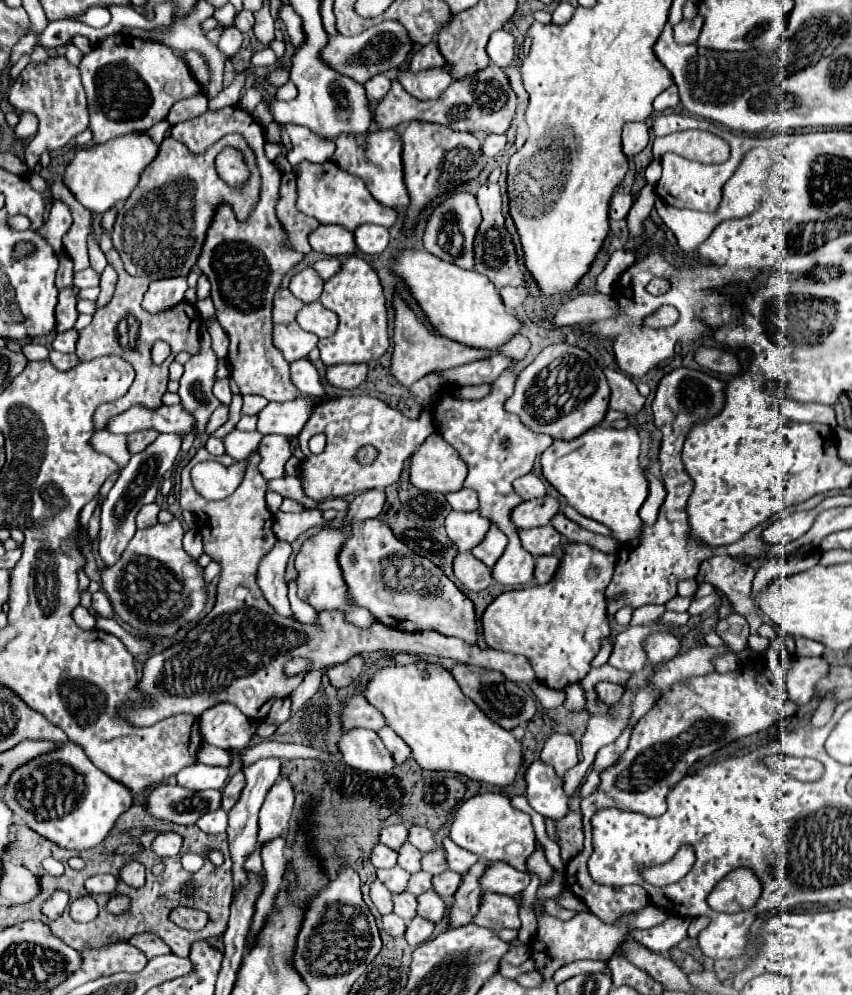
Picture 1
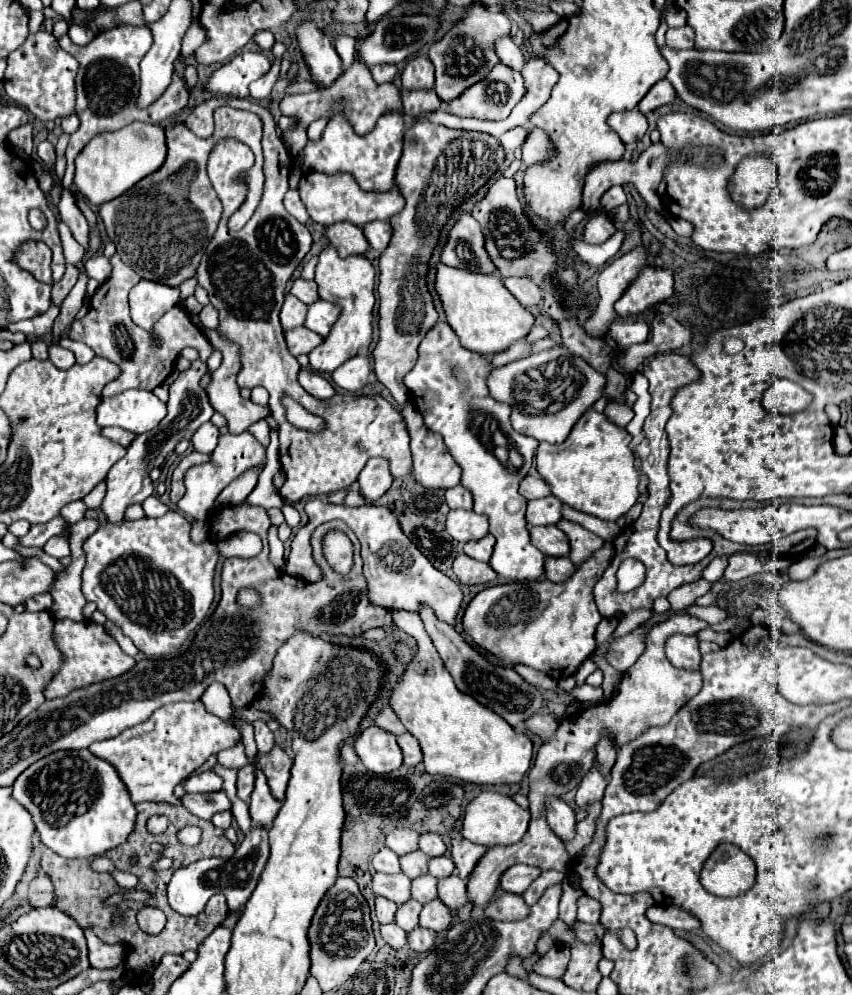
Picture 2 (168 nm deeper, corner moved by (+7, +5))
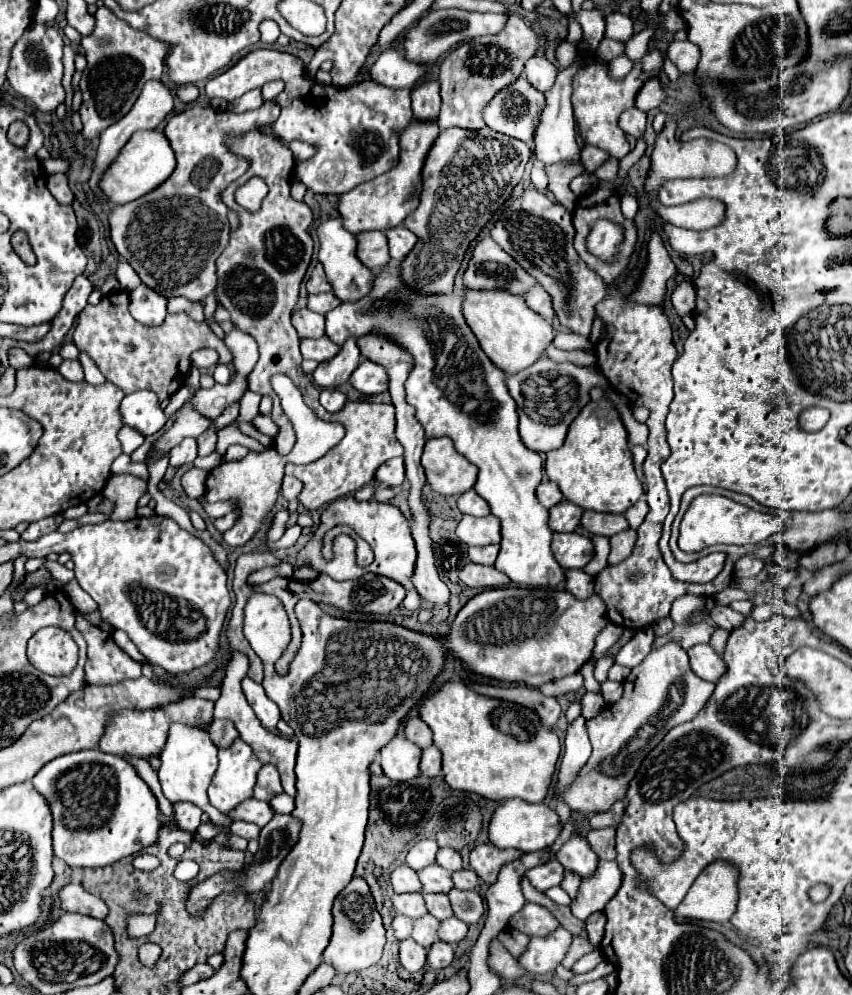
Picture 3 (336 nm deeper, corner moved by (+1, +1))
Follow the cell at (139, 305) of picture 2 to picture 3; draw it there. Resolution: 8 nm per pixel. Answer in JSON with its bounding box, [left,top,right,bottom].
[130,284,166,326]

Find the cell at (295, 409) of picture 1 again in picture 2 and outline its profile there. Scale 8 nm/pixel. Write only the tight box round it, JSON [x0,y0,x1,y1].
[204,330,270,434]

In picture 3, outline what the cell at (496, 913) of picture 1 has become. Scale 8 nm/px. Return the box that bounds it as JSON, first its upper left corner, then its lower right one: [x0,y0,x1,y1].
[508,902,560,936]

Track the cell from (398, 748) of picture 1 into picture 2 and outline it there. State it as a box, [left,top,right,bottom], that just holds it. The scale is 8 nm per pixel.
[396,734,422,766]

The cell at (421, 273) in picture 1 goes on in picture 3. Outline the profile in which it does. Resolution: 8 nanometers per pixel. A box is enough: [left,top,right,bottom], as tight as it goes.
[462,290,554,376]

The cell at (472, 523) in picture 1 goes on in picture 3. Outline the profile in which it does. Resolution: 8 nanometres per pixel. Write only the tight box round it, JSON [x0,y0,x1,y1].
[456,514,502,546]

